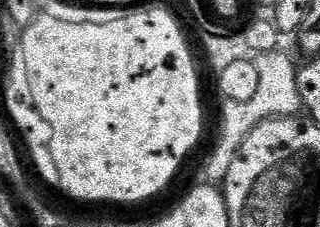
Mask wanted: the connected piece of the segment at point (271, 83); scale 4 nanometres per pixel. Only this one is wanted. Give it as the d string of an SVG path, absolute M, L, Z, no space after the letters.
M276 49L268 54L258 55L254 59L257 64L257 72L261 72L259 87L253 95L253 100L244 102L224 101L223 123L219 126L219 139L211 150L211 159L207 162L206 181L211 184L219 184L224 181L233 160L241 152L241 144L245 144L245 136L270 118L294 118L303 110L301 100L301 88L299 87L299 66L287 54L282 54L282 49Z

